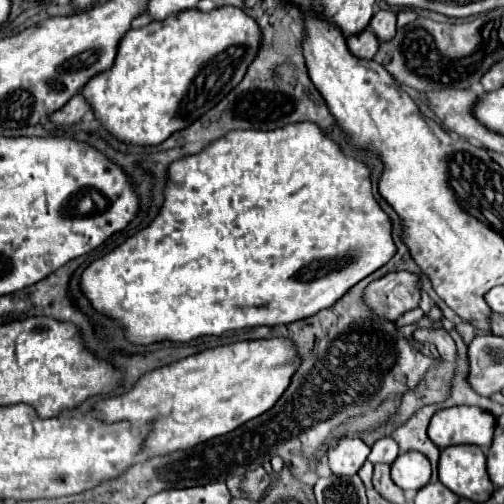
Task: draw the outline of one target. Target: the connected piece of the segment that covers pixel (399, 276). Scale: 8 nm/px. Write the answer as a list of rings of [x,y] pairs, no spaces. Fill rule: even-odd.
[[[408,271],[388,273],[366,287],[364,299],[376,315],[396,321],[420,303],[418,275],[410,275]]]

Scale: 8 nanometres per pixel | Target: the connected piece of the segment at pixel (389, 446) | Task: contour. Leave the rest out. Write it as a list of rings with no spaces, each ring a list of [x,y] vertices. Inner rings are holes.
[[[382,437],[372,445],[372,453],[368,455],[368,461],[376,463],[386,463],[392,465],[394,459],[398,457],[398,445],[392,437]]]

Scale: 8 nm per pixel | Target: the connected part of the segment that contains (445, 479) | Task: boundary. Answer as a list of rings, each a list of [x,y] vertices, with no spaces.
[[[454,445],[440,453],[438,477],[458,497],[470,501],[486,501],[494,493],[494,485],[486,473],[486,457],[476,445]]]

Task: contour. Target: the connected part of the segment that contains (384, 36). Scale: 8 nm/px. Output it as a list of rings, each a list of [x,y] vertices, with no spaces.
[[[378,11],[372,21],[370,29],[376,33],[380,41],[388,41],[396,35],[396,13],[394,11]]]

